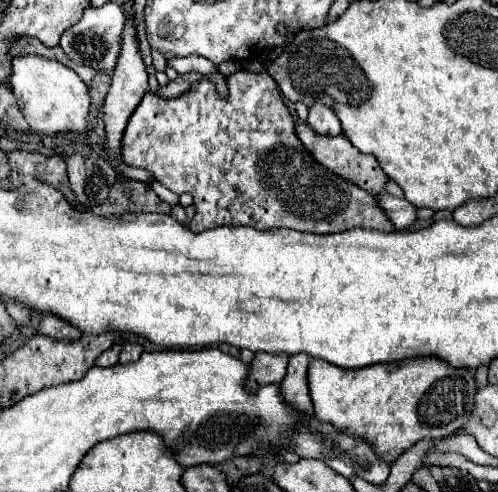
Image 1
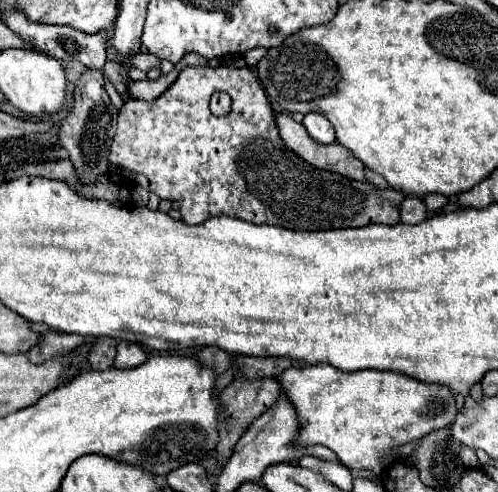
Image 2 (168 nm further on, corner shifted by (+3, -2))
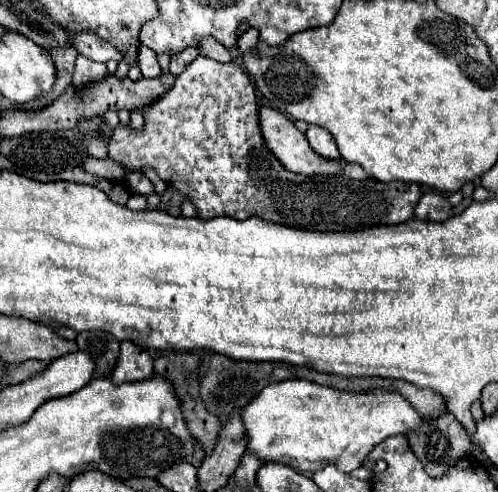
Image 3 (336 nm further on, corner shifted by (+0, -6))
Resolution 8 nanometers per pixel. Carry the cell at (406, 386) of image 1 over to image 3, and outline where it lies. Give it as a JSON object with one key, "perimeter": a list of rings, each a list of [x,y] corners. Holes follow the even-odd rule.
{"perimeter":[[[288,379],[272,383],[242,409],[248,431],[246,449],[260,461],[274,461],[294,467],[300,473],[316,473],[326,465],[336,465],[342,473],[358,469],[366,455],[384,439],[418,429],[424,421],[420,413],[396,391],[372,391],[368,395],[338,391],[310,381]]]}

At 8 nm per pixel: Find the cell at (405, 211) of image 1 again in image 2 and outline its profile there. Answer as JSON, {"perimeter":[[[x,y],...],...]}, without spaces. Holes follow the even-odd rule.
{"perimeter":[[[405,197],[403,203],[399,205],[399,213],[401,213],[401,223],[421,223],[427,217],[427,209],[423,199],[417,197]]]}

